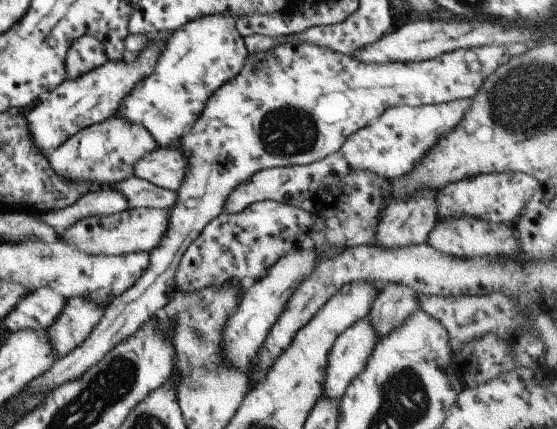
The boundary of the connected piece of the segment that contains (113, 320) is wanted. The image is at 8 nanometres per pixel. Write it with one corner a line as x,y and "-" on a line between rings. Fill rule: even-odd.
284,41
282,45
276,45
266,53
249,54
242,71
210,95
204,111
198,115
198,121
178,141
178,146
186,155
186,175
182,179
182,185
176,191
178,201
170,209
170,225
165,238
158,247
154,247
149,252
148,267
142,271
140,279
132,287
128,287
122,295
113,298
102,315
102,321
94,327
94,331
82,342
82,345
58,359
44,375
28,383
22,389
22,395
24,397
36,395
36,393
48,395
62,383
82,377
110,349
136,333
150,317
161,315
166,303
170,303
170,299
178,290
176,271
182,255
186,253
190,243
202,233
206,224
224,211
226,197
234,191
234,187
238,187
240,183
248,181
252,175
266,168
308,165
324,159
327,155
338,151
346,138
355,131
377,120
386,108
398,105
420,107
450,100
471,99
482,89
486,78
500,69
500,65
506,65
512,57
524,55
529,48
528,45
521,43
490,44
474,47
474,49
458,49
423,62
382,64
362,63
354,56
332,51
326,47
318,47
306,41
304,43

